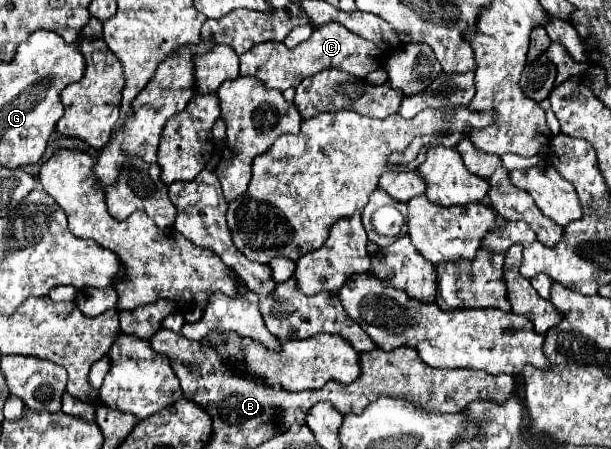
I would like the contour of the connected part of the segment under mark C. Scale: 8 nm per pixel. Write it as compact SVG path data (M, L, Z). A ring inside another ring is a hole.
M333 22L313 28L311 38L299 44L297 48L289 50L287 46L283 46L283 42L261 42L241 56L243 76L257 76L265 86L281 92L287 88L297 88L303 82L303 78L309 78L325 68L339 68L357 78L367 78L373 70L383 68L385 60L387 54L381 48L377 48L373 42Z

